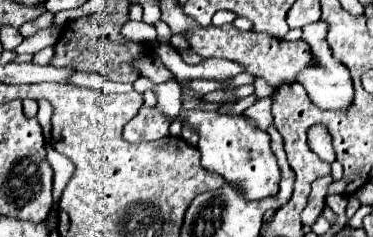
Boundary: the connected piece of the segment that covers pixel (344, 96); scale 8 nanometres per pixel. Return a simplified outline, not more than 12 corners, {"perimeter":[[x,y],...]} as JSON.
{"perimeter":[[326,21],[306,25],[316,65],[298,75],[320,109],[348,109],[350,71],[332,59]]}

